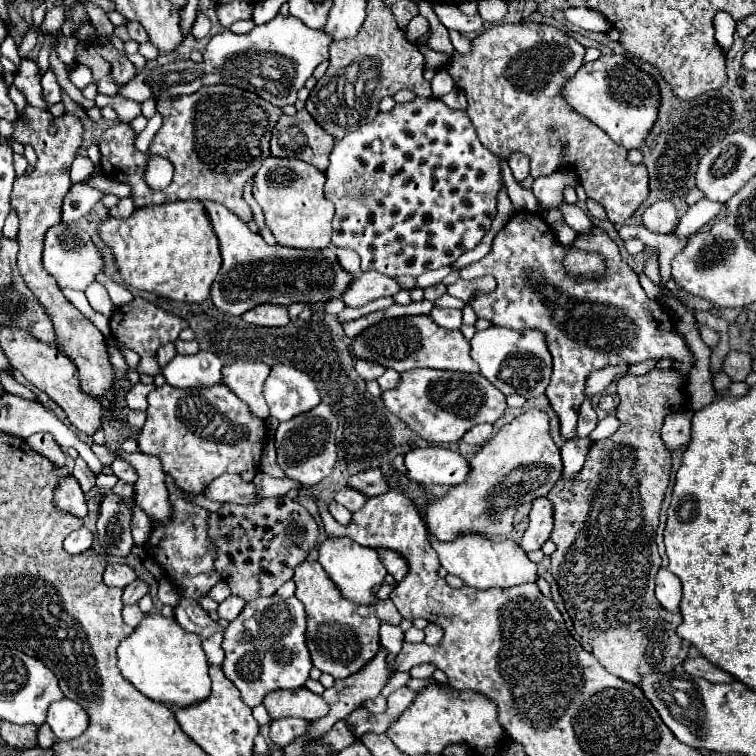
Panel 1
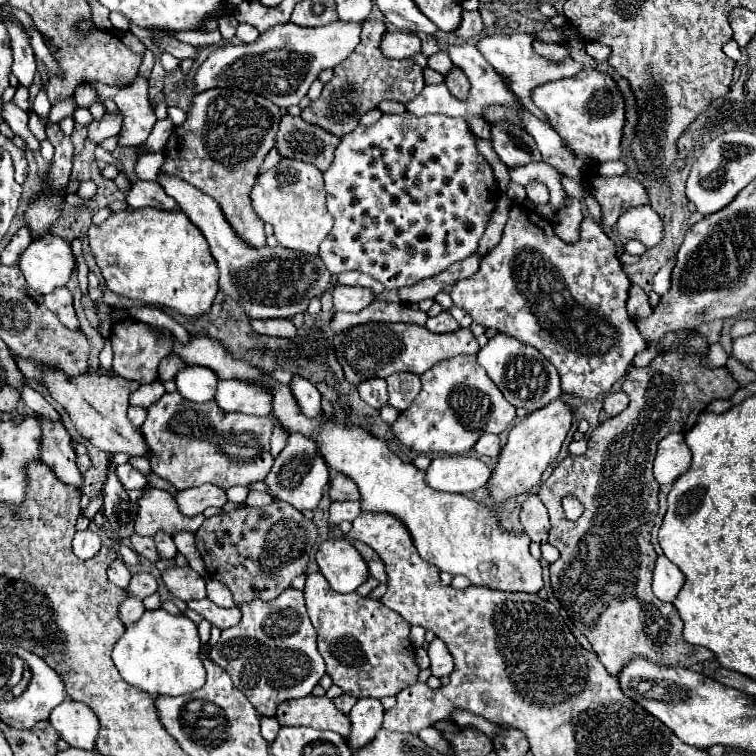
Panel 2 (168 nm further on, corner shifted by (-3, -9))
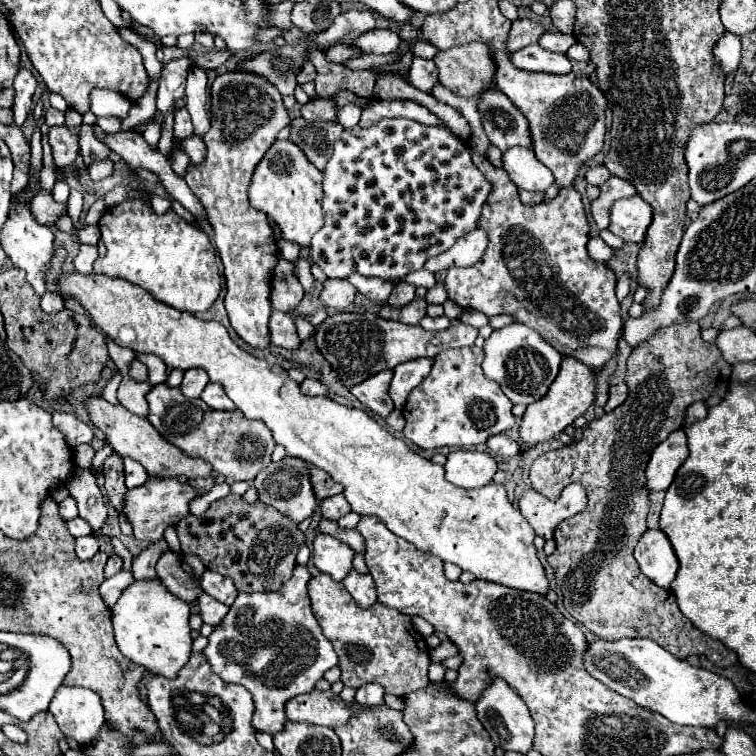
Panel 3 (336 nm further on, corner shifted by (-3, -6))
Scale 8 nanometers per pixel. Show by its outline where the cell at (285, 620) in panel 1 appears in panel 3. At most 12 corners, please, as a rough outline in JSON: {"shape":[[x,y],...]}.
{"shape":[[305,566],[241,592],[203,650],[277,734],[337,654]]}

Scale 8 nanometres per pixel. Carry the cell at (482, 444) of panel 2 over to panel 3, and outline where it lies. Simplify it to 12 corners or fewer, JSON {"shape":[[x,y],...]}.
{"shape":[[491,436],[485,442],[489,454],[509,458],[519,454],[517,440]]}

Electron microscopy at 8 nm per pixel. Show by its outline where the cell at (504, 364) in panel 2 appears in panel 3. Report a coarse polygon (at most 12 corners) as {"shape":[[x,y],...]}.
{"shape":[[509,324],[485,340],[483,372],[513,404],[547,394],[563,356]]}

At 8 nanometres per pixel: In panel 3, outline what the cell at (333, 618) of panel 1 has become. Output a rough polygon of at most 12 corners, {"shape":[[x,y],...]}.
{"shape":[[329,574],[309,580],[341,682],[403,698],[429,684],[409,616],[359,608]]}

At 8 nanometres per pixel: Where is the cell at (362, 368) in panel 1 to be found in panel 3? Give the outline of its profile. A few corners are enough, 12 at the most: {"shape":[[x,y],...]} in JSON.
{"shape":[[393,370],[353,386],[351,394],[385,418],[393,410],[387,394]]}

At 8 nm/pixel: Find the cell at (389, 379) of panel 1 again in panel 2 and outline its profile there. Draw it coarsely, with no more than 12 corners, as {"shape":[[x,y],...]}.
{"shape":[[415,373],[387,377],[389,405],[405,411],[421,391]]}

